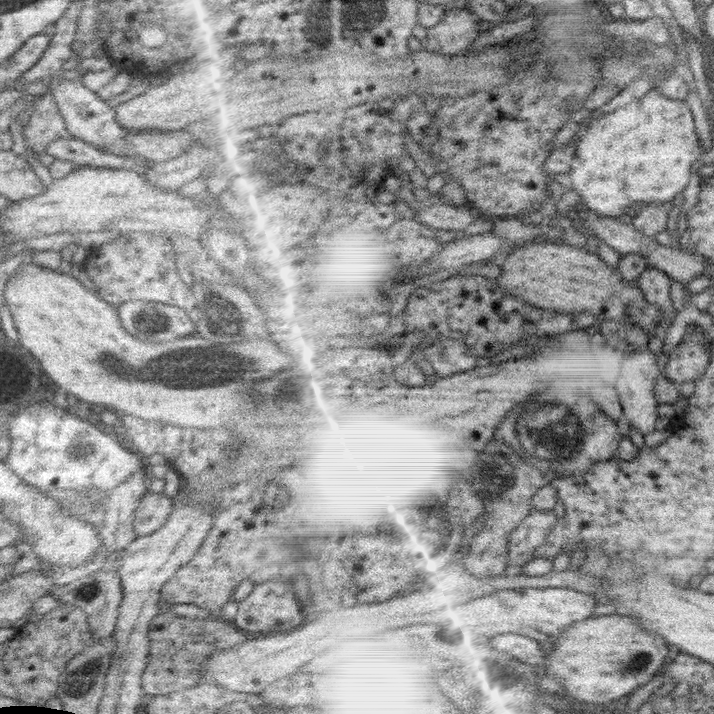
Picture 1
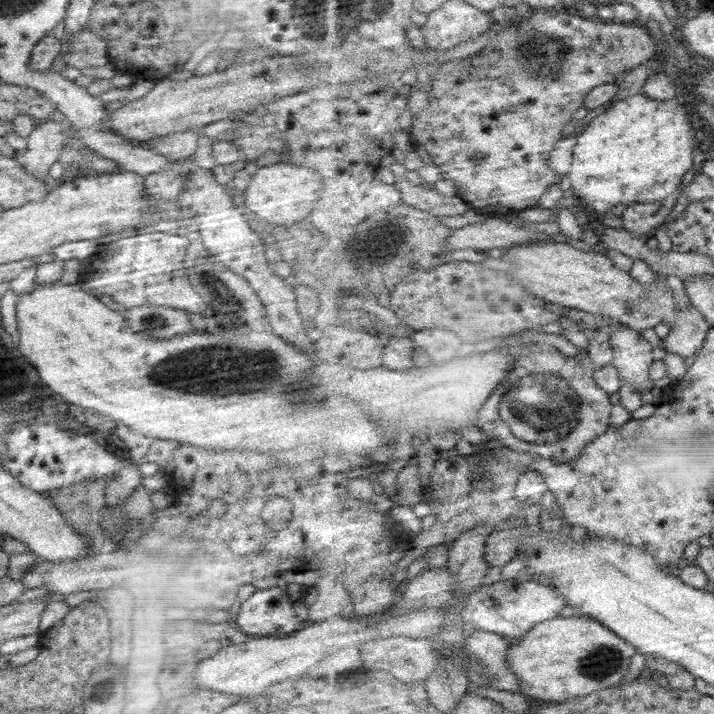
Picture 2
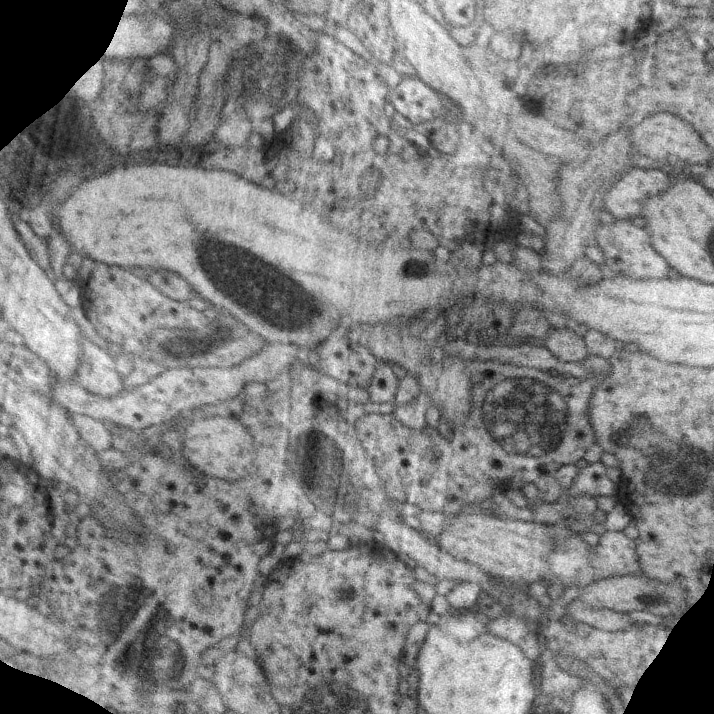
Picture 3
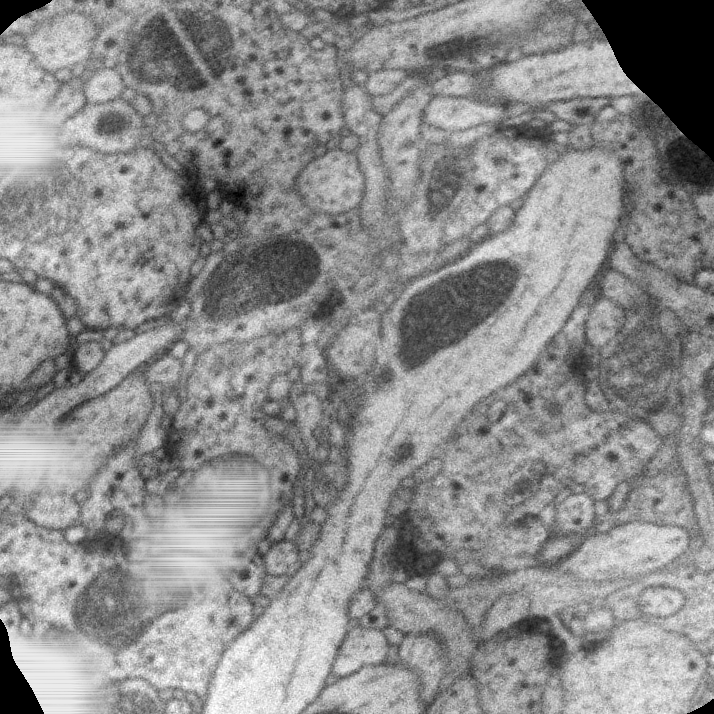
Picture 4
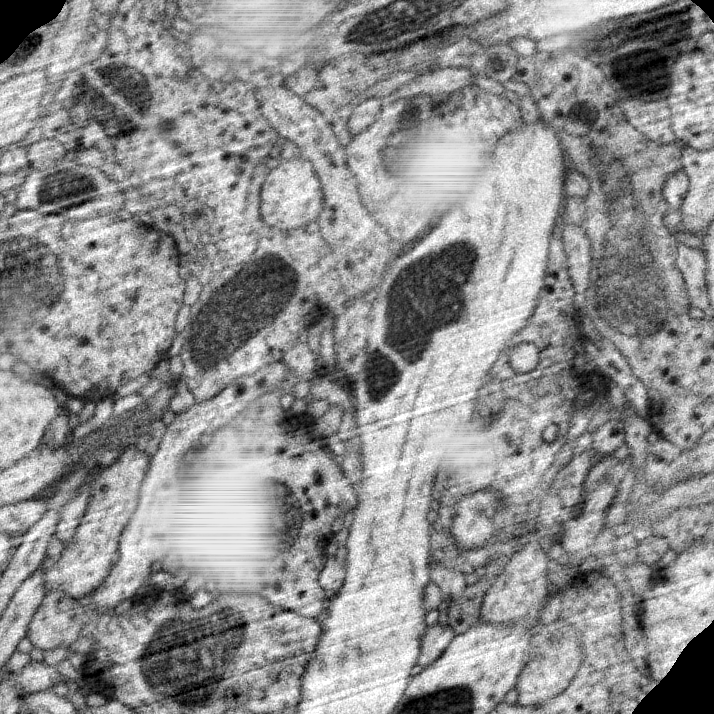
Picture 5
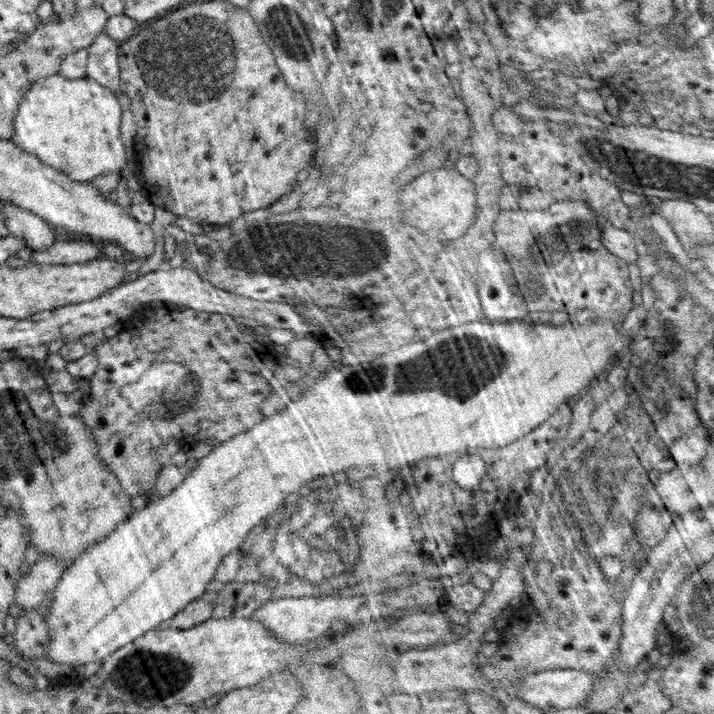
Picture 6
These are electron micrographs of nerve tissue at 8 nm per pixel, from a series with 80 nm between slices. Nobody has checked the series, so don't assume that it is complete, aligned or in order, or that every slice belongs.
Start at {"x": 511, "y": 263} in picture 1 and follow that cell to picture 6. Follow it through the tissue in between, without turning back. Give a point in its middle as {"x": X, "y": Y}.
{"x": 18, "y": 294}

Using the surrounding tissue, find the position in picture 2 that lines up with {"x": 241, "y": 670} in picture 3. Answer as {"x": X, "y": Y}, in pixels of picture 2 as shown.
{"x": 440, "y": 38}

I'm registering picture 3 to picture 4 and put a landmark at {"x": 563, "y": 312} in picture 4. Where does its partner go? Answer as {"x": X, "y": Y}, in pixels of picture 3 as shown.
{"x": 232, "y": 184}

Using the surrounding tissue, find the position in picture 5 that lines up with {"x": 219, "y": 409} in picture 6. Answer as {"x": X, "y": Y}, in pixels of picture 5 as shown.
{"x": 317, "y": 497}

